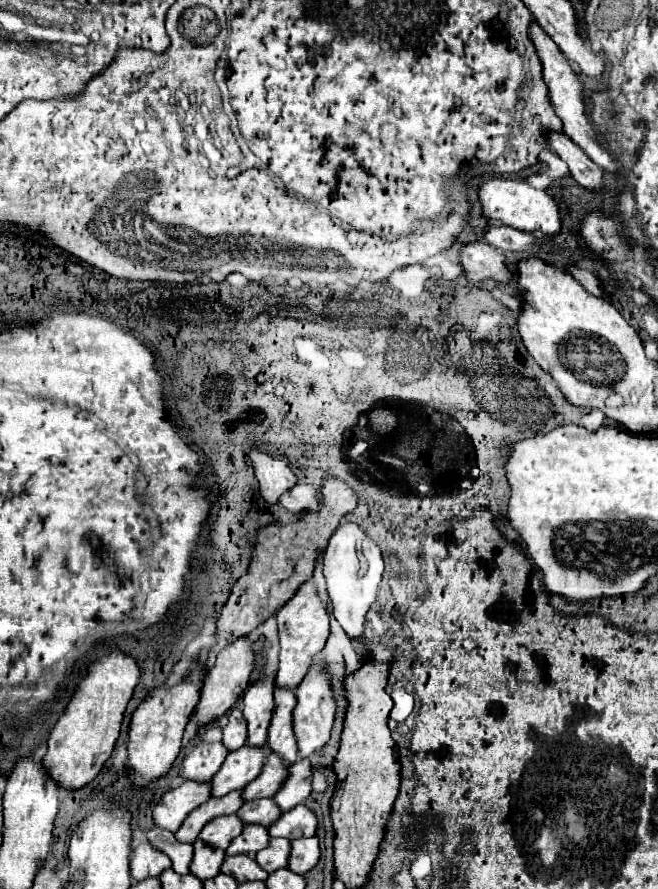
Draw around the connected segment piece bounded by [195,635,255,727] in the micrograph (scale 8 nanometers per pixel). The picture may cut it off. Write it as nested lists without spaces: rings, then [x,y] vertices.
[[[247,635],[241,639],[235,639],[233,643],[223,647],[223,651],[219,651],[215,665],[209,669],[209,675],[205,677],[201,701],[195,709],[195,717],[199,719],[199,727],[211,723],[215,717],[225,715],[237,703],[237,699],[243,695],[243,691],[249,685],[253,663],[255,663],[255,649],[253,649],[253,643],[249,641]]]

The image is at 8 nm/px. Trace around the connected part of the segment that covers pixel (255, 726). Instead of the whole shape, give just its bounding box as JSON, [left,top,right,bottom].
[243,677,273,745]

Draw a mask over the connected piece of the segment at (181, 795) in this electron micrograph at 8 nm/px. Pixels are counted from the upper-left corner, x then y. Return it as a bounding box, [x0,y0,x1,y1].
[153,783,209,833]

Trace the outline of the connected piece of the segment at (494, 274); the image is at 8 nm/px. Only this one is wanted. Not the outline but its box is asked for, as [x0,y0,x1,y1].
[461,243,513,283]

